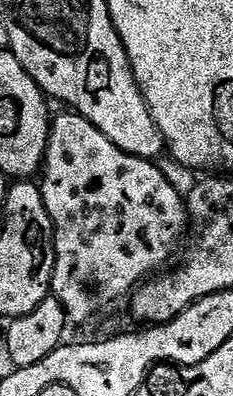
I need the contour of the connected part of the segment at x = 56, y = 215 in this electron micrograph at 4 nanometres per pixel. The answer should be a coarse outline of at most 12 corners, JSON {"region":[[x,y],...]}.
{"region":[[74,110],[41,169],[54,299],[91,320],[172,263],[184,193]]}

